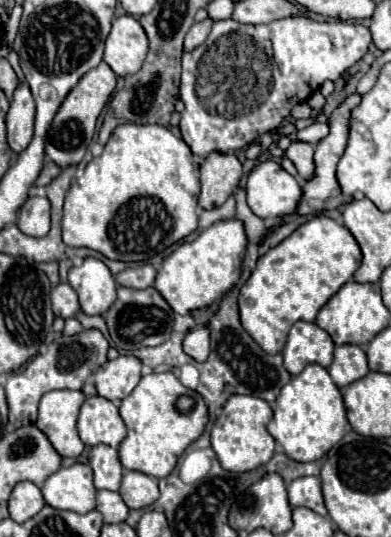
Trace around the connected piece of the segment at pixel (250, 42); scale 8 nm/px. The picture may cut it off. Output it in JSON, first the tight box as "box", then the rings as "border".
{"box":[181,16,371,158],"border":[[[289,16],[289,18],[281,18],[281,20],[273,20],[269,24],[261,24],[261,26],[241,26],[239,22],[233,22],[231,18],[227,20],[219,20],[213,24],[213,30],[209,34],[209,38],[199,46],[195,48],[193,52],[185,52],[183,54],[183,74],[181,74],[181,100],[185,102],[185,110],[181,112],[181,136],[183,140],[191,146],[191,152],[201,156],[201,158],[207,158],[211,152],[233,152],[233,150],[239,150],[239,148],[247,148],[249,144],[253,144],[263,132],[269,132],[273,128],[277,128],[289,114],[291,114],[291,108],[297,104],[297,102],[305,102],[313,92],[317,92],[321,88],[321,84],[325,80],[333,80],[337,82],[347,68],[351,68],[357,60],[361,60],[367,50],[369,50],[369,44],[371,44],[371,34],[365,26],[361,24],[353,24],[353,22],[317,22],[317,20],[311,20],[307,16]]]}

